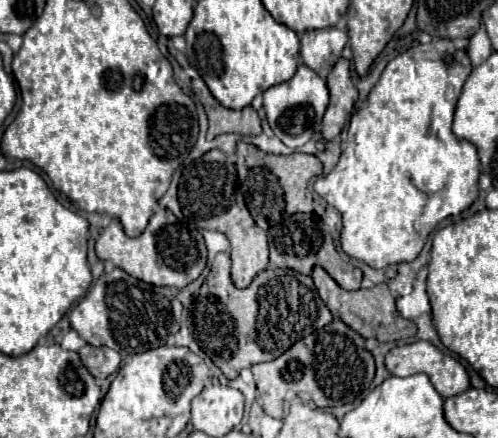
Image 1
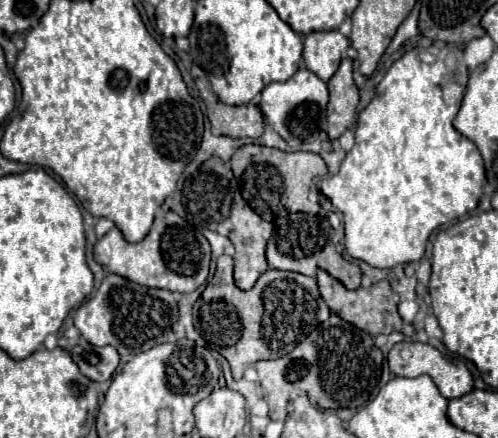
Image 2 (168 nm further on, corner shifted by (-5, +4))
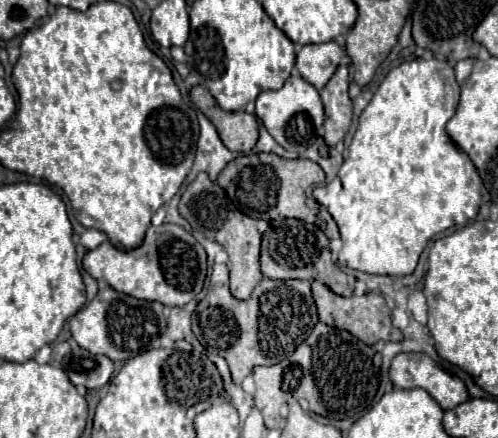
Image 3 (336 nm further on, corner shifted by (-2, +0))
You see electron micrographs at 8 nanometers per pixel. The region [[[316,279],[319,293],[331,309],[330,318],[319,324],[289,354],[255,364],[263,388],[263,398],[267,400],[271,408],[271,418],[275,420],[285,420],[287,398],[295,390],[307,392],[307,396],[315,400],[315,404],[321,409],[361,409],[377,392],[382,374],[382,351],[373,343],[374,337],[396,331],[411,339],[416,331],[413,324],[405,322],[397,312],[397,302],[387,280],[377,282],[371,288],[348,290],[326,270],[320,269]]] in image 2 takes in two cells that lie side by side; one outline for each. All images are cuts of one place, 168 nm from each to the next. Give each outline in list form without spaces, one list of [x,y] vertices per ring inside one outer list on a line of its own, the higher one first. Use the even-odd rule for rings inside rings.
[[[320,269],[316,274],[317,285],[321,297],[331,309],[331,313],[337,314],[352,324],[367,332],[370,336],[376,337],[379,334],[391,334],[392,332],[401,332],[407,338],[411,339],[416,329],[413,328],[413,324],[408,324],[399,315],[397,302],[393,298],[393,290],[389,286],[387,280],[381,280],[377,284],[373,284],[371,288],[356,288],[356,290],[348,290],[347,287],[343,286],[339,280],[333,278],[329,272]]]
[[[331,313],[327,321],[319,324],[315,331],[311,332],[305,340],[299,342],[294,350],[289,354],[276,358],[276,360],[261,360],[255,364],[257,372],[259,372],[259,382],[263,388],[263,398],[267,400],[269,408],[271,408],[271,418],[275,420],[285,420],[287,412],[287,398],[291,392],[295,390],[303,390],[307,392],[307,396],[311,400],[315,400],[318,408],[333,409],[341,411],[340,408],[353,408],[351,411],[361,409],[361,407],[373,398],[378,390],[378,384],[381,378],[381,350],[375,346],[374,337],[359,330],[356,326],[349,324],[335,313]]]

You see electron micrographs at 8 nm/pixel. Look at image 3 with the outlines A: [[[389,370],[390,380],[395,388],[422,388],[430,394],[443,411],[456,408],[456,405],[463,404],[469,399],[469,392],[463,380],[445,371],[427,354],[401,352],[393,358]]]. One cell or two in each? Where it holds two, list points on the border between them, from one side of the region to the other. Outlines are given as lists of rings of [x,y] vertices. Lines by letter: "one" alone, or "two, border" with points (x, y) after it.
A: one

